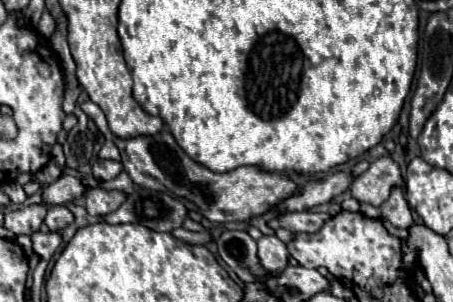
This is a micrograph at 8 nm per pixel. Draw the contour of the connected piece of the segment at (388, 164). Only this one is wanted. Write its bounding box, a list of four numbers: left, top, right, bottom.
[351,157,401,207]

